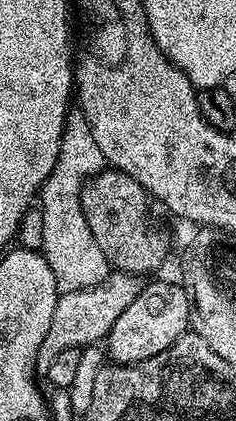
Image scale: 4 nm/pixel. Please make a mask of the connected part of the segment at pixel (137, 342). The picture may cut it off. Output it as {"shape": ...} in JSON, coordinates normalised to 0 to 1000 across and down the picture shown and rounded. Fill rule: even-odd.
{"shape":[[[648,667],[619,675],[585,705],[487,758],[487,777],[462,781],[453,803],[453,848],[466,860],[504,867],[581,867],[606,853],[640,853],[674,843],[674,834],[708,834],[737,819],[809,772],[809,708],[780,675],[746,677],[733,667]]]}

